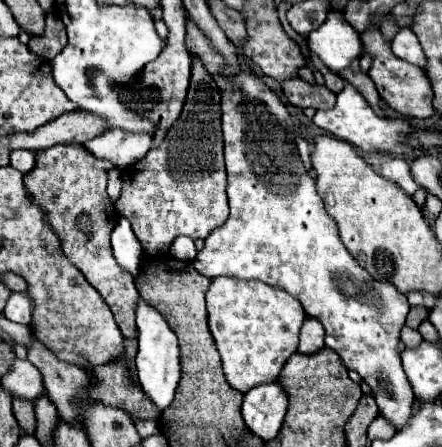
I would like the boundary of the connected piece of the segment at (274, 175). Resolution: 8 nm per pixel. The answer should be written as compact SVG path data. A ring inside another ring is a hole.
M190 18L186 20L186 48L192 52L192 56L200 58L202 66L216 80L222 92L222 130L228 172L226 192L230 204L228 220L208 234L204 250L198 252L192 262L194 268L210 280L218 276L262 280L298 298L304 306L304 312L324 326L326 346L338 352L344 366L348 370L356 370L360 378L370 386L380 414L388 418L396 428L402 428L408 422L414 404L414 392L404 374L398 352L400 330L410 310L406 296L400 294L390 282L374 280L342 244L338 228L334 220L326 214L322 198L316 192L316 180L308 174L300 160L292 136L294 130L290 114L280 98L254 74L254 70L248 66L248 60L242 62L242 68L246 68L246 72L242 72L242 80L238 80L238 88L234 88L234 84L230 84L226 76L222 76L222 56L218 56L218 52L210 48L210 40L206 40L206 34Z

